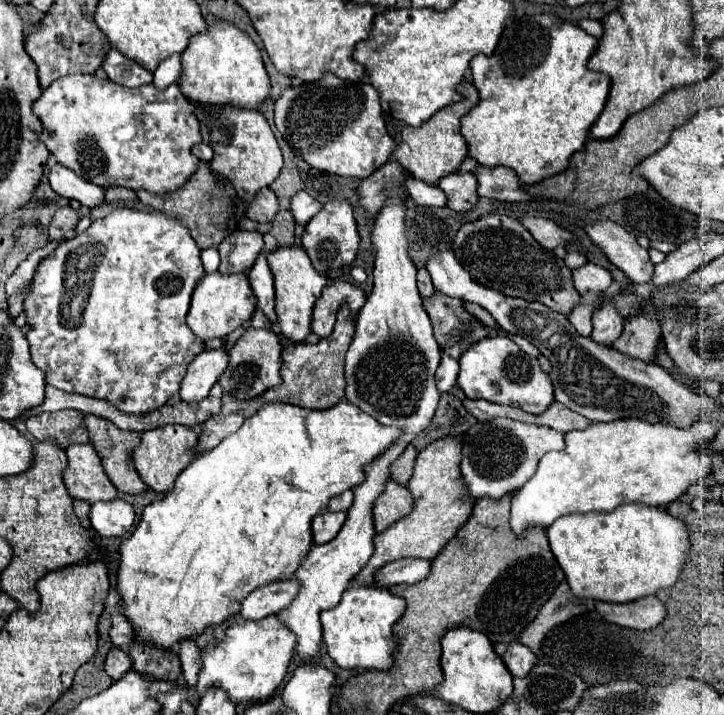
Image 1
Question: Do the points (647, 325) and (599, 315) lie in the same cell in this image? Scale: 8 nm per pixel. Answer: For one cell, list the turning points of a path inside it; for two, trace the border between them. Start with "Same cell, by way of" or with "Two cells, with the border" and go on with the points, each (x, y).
Two cells, with the border (611, 346), (611, 344), (617, 338), (619, 338), (619, 336), (621, 336), (626, 319)

